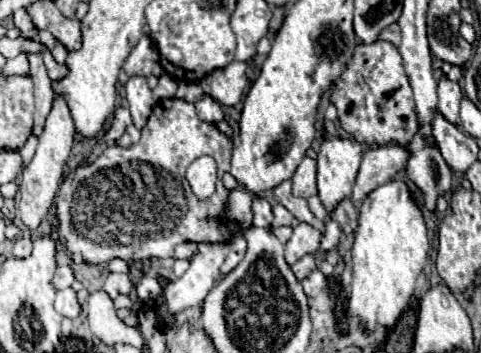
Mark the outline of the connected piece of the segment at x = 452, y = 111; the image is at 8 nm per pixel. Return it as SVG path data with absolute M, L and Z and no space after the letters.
M445 75L439 79L439 87L437 87L437 95L439 95L439 105L437 109L443 113L443 117L455 125L459 125L459 101L463 97L463 89L457 81L447 79Z

